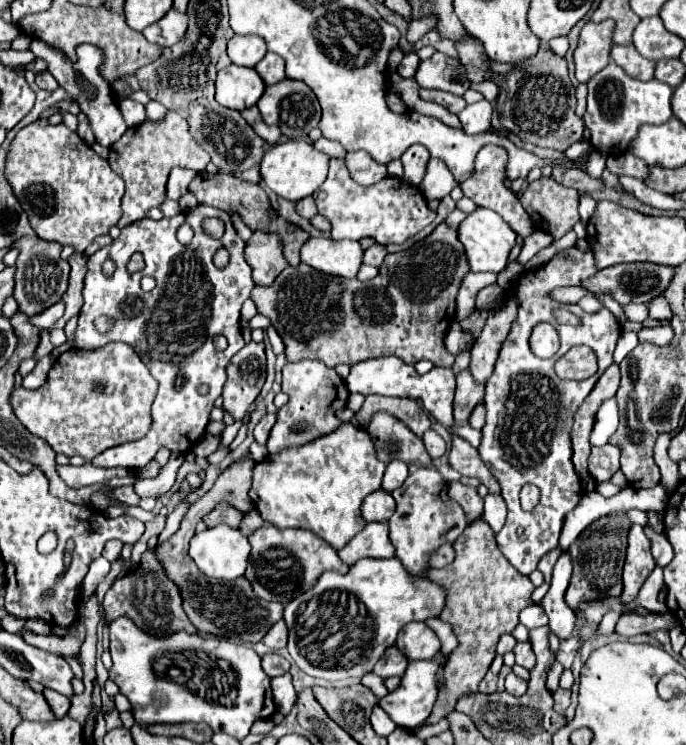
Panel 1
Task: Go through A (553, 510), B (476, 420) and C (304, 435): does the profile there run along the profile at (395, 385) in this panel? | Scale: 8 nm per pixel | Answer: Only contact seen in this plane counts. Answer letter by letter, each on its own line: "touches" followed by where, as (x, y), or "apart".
A: touches (480, 438)
B: touches (472, 427)
C: touches (346, 387)

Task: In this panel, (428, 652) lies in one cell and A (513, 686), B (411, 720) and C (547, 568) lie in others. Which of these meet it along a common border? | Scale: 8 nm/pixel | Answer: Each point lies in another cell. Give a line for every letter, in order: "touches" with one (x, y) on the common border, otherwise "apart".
A: apart
B: touches (422, 659)
C: apart

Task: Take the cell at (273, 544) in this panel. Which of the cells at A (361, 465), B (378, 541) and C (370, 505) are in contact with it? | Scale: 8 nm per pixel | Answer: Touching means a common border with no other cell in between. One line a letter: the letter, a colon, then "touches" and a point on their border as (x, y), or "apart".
A: touches (303, 529)
B: touches (342, 559)
C: apart

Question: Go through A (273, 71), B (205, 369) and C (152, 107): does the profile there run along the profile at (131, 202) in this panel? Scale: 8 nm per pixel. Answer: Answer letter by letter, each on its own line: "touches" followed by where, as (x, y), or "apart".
A: apart
B: touches (133, 222)
C: touches (157, 120)

